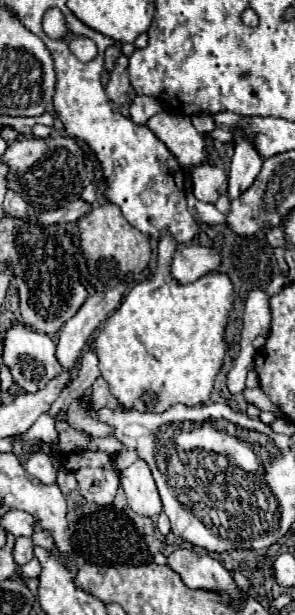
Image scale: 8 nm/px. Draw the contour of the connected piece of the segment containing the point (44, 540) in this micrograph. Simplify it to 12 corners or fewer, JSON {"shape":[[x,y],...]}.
{"shape":[[34,530],[34,544],[46,550],[54,550],[50,532]]}

